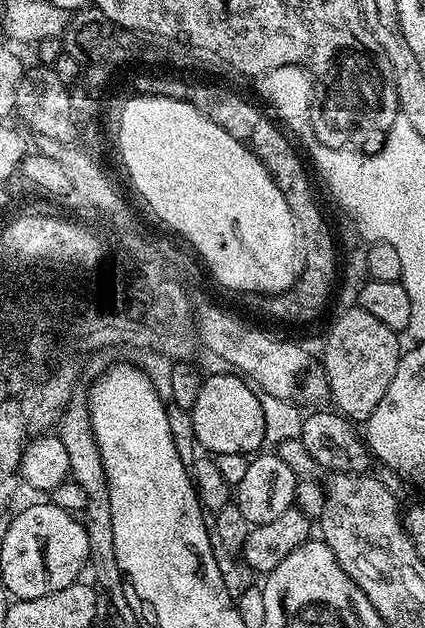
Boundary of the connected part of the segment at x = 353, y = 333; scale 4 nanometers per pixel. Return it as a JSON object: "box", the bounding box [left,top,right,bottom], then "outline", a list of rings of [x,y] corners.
{"box":[322,308,402,424],"outline":[[[359,308],[348,310],[336,318],[336,323],[328,330],[328,339],[324,342],[324,371],[322,377],[328,382],[328,393],[334,403],[335,409],[345,418],[356,424],[367,423],[369,416],[378,408],[382,396],[386,396],[386,388],[390,388],[390,380],[394,380],[394,372],[400,363],[402,345],[398,339],[397,331],[386,328],[382,320],[370,316],[370,312]]]}

